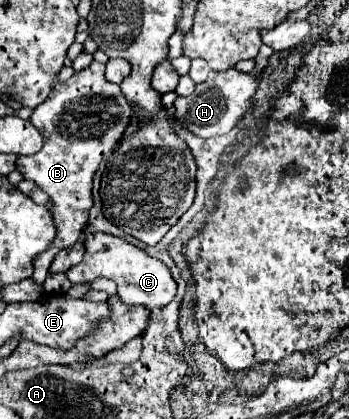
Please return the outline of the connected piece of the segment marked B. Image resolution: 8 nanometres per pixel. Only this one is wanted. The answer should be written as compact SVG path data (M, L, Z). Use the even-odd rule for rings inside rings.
M92 62L86 70L74 74L64 84L54 86L50 98L46 98L32 114L34 126L44 136L44 148L32 156L20 156L16 168L24 178L36 182L54 200L54 222L58 236L50 248L34 260L34 282L42 284L48 276L48 268L58 250L80 240L80 234L88 222L92 208L92 176L98 164L114 150L124 136L132 118L132 108L126 102L118 84L112 84L104 76L104 66Z

